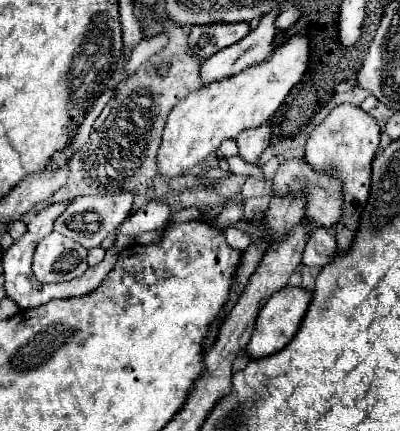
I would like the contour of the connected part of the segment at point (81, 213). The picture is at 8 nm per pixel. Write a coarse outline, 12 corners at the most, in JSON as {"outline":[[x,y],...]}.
{"outline":[[132,193],[76,197],[54,231],[98,247],[130,215]]}

